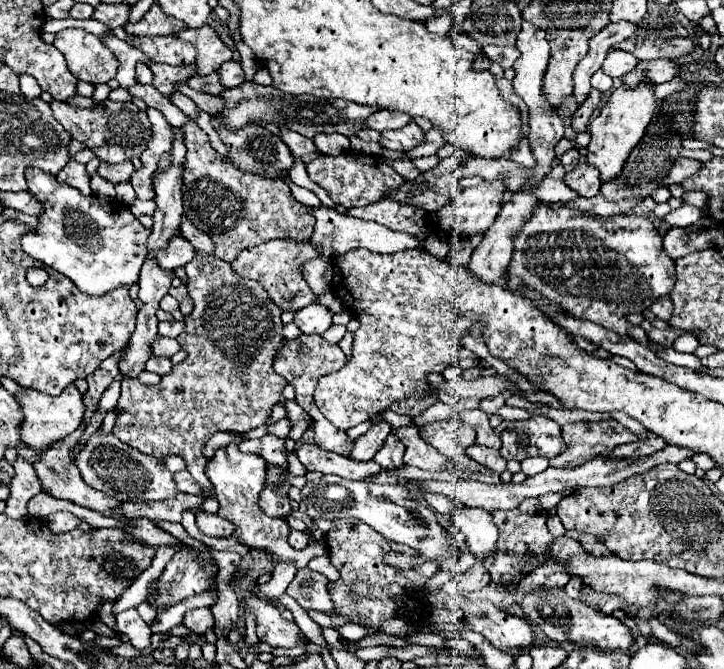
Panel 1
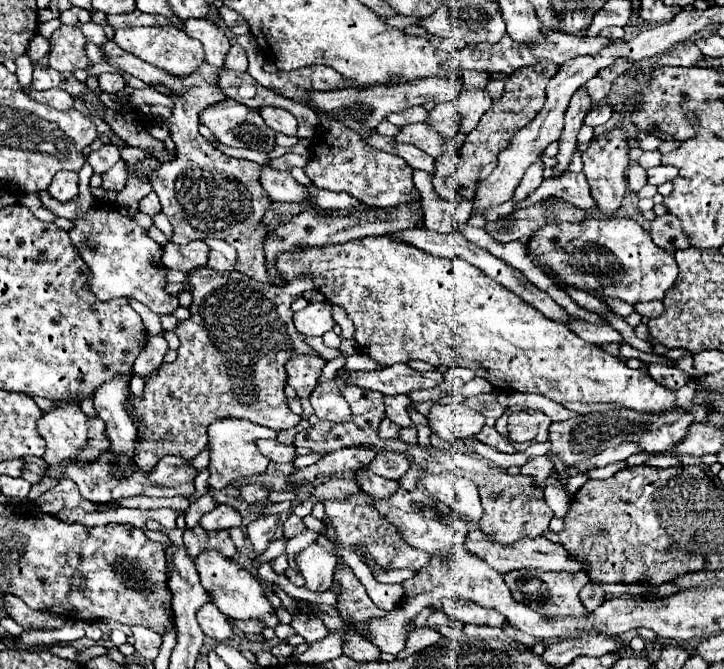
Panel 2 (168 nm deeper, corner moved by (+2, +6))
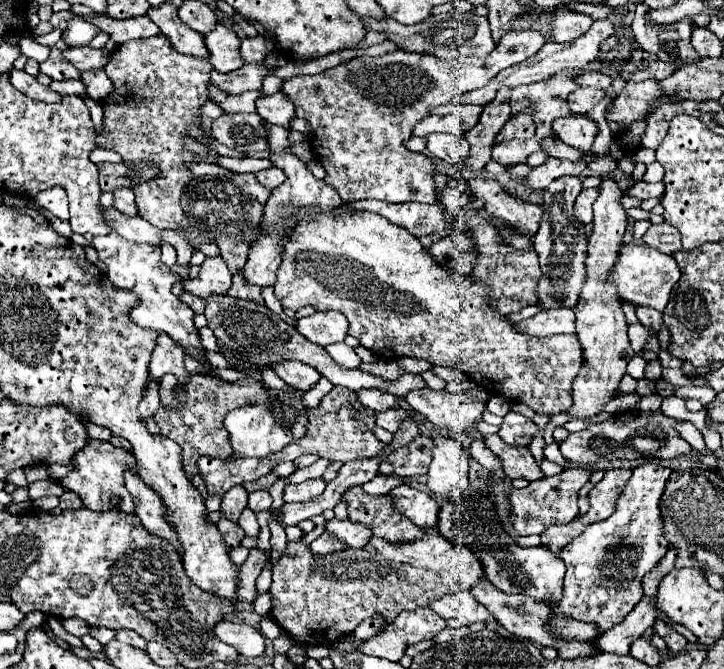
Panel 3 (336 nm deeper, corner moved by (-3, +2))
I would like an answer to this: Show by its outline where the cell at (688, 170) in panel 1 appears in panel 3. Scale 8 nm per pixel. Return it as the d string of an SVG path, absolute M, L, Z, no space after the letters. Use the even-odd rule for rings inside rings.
M638 182L634 184L632 188L626 190L628 196L634 196L634 198L640 198L640 200L648 200L648 198L660 198L664 192L664 184L658 182L658 184L646 184L646 182Z

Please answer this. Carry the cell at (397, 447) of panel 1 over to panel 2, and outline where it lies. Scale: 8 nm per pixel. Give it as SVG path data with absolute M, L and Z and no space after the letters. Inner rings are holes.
M385 418L379 426L379 438L381 440L391 440L391 438L399 438L399 428L397 424L393 424L389 418Z

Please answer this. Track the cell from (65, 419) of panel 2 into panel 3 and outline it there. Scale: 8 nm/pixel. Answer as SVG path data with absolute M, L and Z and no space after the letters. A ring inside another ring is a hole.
M90 440L90 444L82 452L78 452L78 456L74 456L74 466L76 470L72 470L66 478L62 478L62 486L76 492L86 508L90 510L116 510L118 508L126 514L136 514L134 498L124 486L124 470L130 468L132 472L136 472L136 460L132 452L116 448L110 442Z

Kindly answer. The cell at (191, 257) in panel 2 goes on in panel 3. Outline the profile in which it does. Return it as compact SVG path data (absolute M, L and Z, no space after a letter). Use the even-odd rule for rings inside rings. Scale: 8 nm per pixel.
M216 256L216 258L206 258L202 264L202 272L194 280L184 280L182 288L188 294L194 294L198 298L210 298L214 294L226 296L232 286L232 274L226 268L226 262Z

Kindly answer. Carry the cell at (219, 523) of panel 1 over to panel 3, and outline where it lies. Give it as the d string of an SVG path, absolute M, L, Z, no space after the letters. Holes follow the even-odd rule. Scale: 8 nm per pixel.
M234 486L234 488L230 488L230 492L224 494L220 510L222 510L224 518L238 522L242 510L246 506L248 506L248 492L246 492L246 488L244 486Z

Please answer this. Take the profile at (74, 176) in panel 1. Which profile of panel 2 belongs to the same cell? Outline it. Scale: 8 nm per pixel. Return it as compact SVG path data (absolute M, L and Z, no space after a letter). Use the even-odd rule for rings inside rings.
M57 172L47 192L59 202L69 202L79 196L79 176L77 172Z

